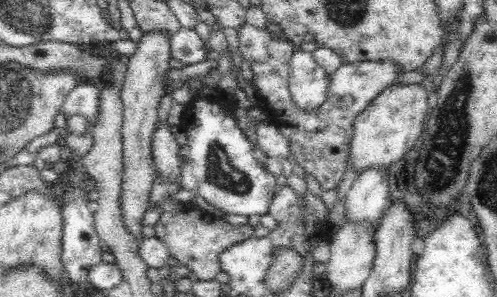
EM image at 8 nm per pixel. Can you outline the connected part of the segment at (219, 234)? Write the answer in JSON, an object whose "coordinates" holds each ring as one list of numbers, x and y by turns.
{"coordinates":[[155,169,155,179,153,179,153,187,151,187,151,195,149,195,149,207,161,207,161,217,160,219,157,219,157,223,154,225,156,229,156,238,158,238,161,241,164,241,165,246,169,249,169,254,173,258,177,258,179,262,188,268,191,269,191,272,195,273,197,275,197,280,200,281,212,281,215,280,215,277,217,277,217,274,222,271,221,265,220,265,220,254,223,251,226,251,227,249,230,249,234,245,239,244,242,241,247,240,248,238,251,238,251,236,255,235,253,226,250,226,249,224,244,225,233,225,226,221,212,221,212,222,206,222,205,218,201,218,201,209,199,207,190,205,190,203,187,202,181,202,181,199,173,199,173,195,177,195,177,191,181,191,181,183,177,183,177,185,174,185,174,183,165,183,164,179,159,179,156,177,156,169]]}

